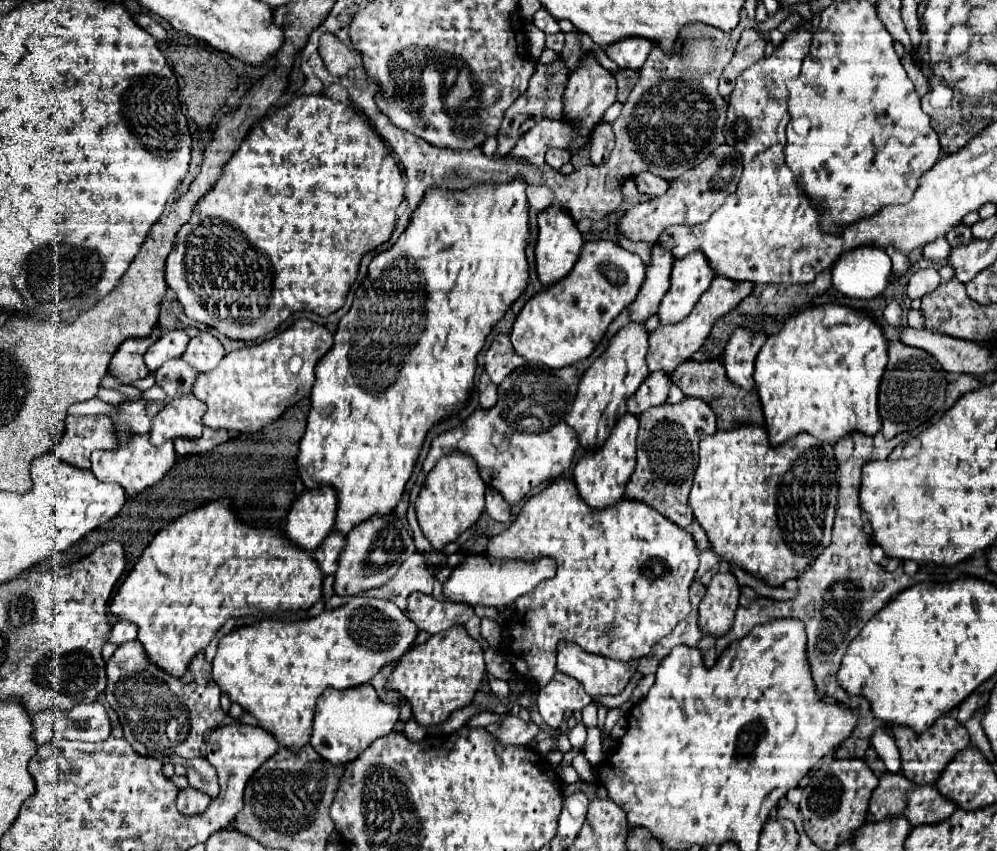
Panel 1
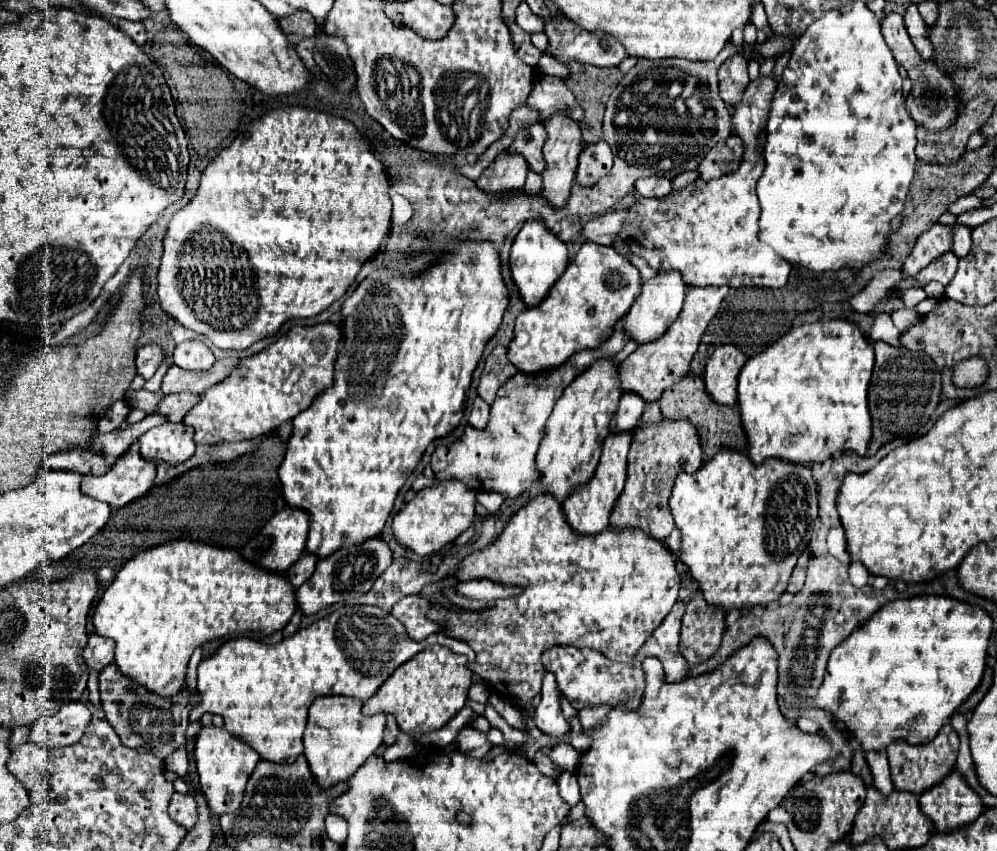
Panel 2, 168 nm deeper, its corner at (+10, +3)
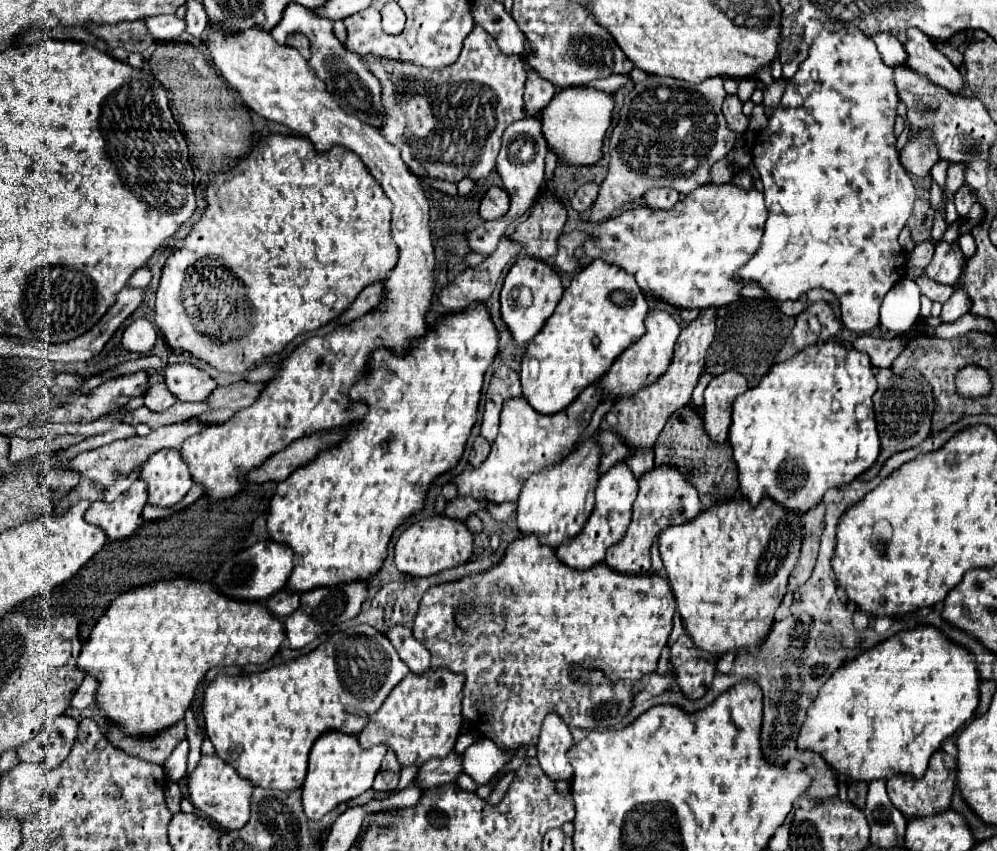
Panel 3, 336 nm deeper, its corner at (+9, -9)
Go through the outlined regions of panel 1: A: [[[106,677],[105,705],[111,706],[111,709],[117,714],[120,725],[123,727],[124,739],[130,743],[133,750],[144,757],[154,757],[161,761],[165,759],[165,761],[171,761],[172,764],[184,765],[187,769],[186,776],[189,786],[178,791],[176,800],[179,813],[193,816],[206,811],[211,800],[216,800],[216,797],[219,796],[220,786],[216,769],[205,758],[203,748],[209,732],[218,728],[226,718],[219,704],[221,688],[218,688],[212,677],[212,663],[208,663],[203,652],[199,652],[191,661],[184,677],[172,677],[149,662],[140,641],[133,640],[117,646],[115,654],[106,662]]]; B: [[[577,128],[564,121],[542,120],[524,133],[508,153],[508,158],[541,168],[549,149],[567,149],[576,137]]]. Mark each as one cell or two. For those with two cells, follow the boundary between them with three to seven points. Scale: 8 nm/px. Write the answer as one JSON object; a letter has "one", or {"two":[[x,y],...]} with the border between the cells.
{"A":{"two":[[189,786],[203,792],[210,800]]},"B":"one"}

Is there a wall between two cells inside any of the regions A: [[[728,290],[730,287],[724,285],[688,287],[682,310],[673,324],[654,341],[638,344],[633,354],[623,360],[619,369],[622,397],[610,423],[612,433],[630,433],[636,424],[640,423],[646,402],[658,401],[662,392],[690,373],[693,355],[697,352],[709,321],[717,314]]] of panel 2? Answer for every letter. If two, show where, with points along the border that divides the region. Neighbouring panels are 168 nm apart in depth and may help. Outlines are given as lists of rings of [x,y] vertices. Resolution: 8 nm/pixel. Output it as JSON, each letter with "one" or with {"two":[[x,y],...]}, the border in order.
{"A":{"two":[[622,393],[634,392],[646,401]]}}

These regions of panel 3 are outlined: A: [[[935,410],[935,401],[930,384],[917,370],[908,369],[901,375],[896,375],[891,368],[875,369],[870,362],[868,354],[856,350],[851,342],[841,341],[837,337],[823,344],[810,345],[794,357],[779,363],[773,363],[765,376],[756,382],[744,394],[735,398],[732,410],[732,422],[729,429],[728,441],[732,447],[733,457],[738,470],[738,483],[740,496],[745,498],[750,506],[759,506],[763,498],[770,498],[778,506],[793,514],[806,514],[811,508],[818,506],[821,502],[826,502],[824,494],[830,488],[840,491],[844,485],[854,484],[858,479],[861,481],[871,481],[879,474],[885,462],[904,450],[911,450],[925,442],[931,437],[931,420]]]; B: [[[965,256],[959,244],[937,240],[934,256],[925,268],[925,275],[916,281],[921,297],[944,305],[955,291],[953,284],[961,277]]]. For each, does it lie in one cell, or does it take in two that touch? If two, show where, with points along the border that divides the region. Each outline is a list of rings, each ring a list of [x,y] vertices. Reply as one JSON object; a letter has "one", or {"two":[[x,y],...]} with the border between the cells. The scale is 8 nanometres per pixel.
{"A":{"two":[[876,370],[872,409],[880,451],[875,462],[860,478]]},"B":{"two":[[925,275],[933,281],[952,286]]}}

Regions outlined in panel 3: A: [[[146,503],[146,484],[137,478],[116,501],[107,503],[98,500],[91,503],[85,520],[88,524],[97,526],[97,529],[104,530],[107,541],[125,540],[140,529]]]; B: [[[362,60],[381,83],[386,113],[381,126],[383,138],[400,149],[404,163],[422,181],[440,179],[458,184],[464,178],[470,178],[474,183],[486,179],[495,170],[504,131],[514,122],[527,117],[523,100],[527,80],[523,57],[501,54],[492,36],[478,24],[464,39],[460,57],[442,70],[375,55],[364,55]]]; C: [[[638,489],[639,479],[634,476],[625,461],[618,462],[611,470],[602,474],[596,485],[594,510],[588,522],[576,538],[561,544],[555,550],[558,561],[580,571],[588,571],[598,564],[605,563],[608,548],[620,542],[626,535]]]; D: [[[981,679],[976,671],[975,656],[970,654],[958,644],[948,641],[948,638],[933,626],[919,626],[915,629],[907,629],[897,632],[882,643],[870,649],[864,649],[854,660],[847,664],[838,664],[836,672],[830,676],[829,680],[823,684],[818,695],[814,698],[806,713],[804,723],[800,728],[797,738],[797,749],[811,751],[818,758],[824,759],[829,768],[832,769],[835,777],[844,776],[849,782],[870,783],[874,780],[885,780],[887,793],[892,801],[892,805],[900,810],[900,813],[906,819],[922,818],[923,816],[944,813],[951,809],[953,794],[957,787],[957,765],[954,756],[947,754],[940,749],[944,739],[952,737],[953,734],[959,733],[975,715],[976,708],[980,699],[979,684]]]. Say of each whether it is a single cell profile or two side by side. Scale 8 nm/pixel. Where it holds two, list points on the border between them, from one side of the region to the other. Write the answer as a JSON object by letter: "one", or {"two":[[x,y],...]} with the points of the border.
{"A":"one","B":"one","C":"one","D":{"two":[[939,749],[929,758],[925,772],[919,778],[898,773],[893,774],[886,781]]}}

